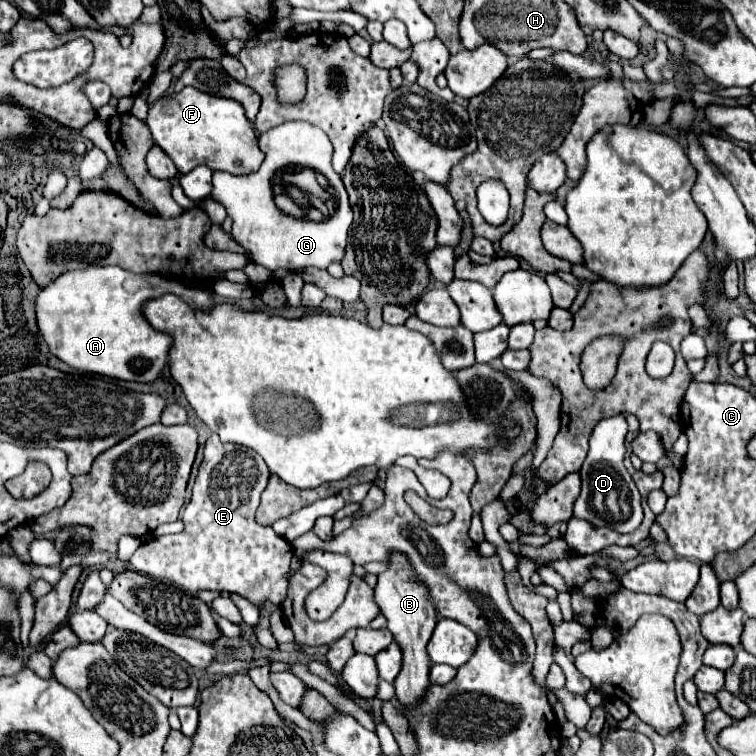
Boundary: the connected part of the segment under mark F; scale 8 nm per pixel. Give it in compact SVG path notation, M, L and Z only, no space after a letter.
M192 86L156 100L148 110L146 126L150 128L150 134L158 144L154 144L146 156L148 172L154 178L170 180L178 172L186 174L200 164L230 174L252 174L260 168L264 160L264 152L258 146L254 124L246 118L242 104L230 98L200 92Z

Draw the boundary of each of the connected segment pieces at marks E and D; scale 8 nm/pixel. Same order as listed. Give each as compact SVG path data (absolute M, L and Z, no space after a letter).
M212 434L206 440L204 460L192 488L190 504L184 510L184 532L178 536L162 536L160 542L152 538L146 544L142 544L130 558L132 568L156 580L166 578L170 582L176 582L190 592L196 590L236 592L246 600L250 600L260 612L266 602L280 604L286 598L286 586L288 586L288 574L290 574L290 562L294 550L290 542L280 538L270 526L260 526L254 520L256 508L260 504L260 494L268 486L268 478L270 478L270 470L254 450L238 444L220 442L218 434Z
M618 414L616 418L604 418L594 426L590 434L590 450L580 468L582 490L574 502L574 514L572 514L574 518L586 520L598 528L608 526L622 534L634 532L634 528L638 528L638 524L642 522L640 494L624 466L626 432L628 424L622 414Z

